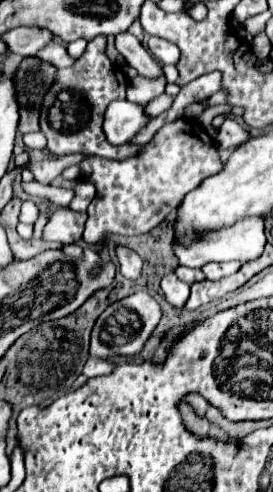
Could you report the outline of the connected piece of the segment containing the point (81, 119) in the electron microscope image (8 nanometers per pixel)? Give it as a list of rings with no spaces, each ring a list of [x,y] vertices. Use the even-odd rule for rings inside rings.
[[[95,37],[93,41],[89,41],[87,51],[71,69],[59,69],[57,81],[51,85],[43,99],[41,131],[47,137],[47,149],[55,155],[85,153],[119,161],[139,155],[145,145],[115,147],[105,141],[105,133],[101,129],[107,105],[111,103],[111,99],[123,99],[127,85],[127,75],[123,75],[123,71],[105,55],[105,37]]]

